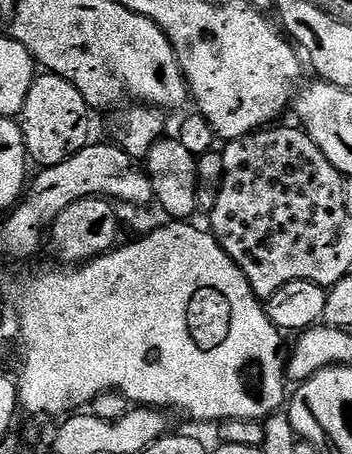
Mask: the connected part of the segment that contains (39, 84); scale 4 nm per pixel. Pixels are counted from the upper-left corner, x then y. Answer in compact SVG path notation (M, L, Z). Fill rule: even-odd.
M53 74L39 75L28 90L28 98L20 113L27 157L42 168L51 168L64 162L91 143L90 116L92 109L72 82Z

